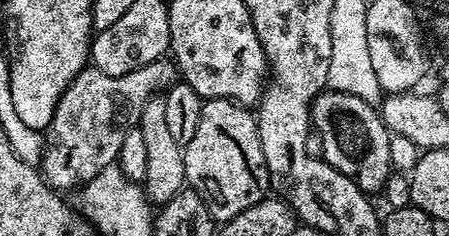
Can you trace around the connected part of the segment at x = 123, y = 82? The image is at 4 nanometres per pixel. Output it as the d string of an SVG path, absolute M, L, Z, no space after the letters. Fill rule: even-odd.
M168 57L147 64L135 72L127 72L127 76L107 76L95 68L81 70L79 76L75 76L75 80L63 92L53 113L53 124L47 134L47 149L43 154L45 181L58 192L73 189L76 191L95 176L99 176L103 168L114 165L119 148L123 144L123 136L127 136L127 132L136 130L141 125L143 104L147 104L149 98L168 90L178 78L177 66Z

